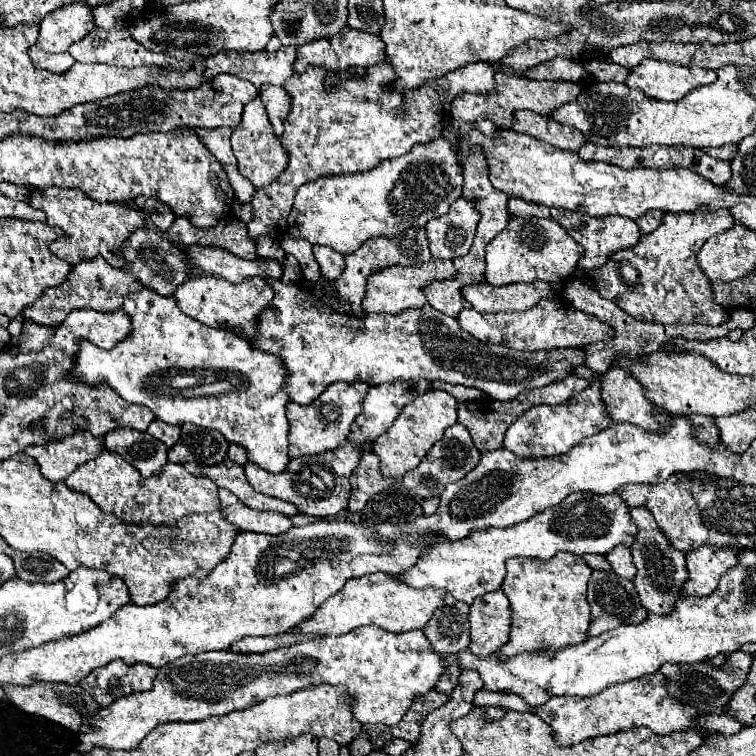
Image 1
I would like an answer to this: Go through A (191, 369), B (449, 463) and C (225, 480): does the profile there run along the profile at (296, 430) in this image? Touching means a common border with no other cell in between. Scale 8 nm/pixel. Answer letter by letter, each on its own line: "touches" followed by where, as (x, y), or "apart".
A: touches (288, 429)
B: apart
C: apart

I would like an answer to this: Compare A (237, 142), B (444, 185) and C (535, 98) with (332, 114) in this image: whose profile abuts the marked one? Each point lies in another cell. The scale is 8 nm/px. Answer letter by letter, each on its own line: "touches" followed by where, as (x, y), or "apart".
A: touches (281, 172)
B: touches (352, 173)
C: touches (473, 93)

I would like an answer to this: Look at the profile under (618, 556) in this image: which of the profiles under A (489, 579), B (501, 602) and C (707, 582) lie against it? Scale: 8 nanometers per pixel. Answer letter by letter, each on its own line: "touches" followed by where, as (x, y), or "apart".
A: touches (617, 546)
B: apart
C: apart

